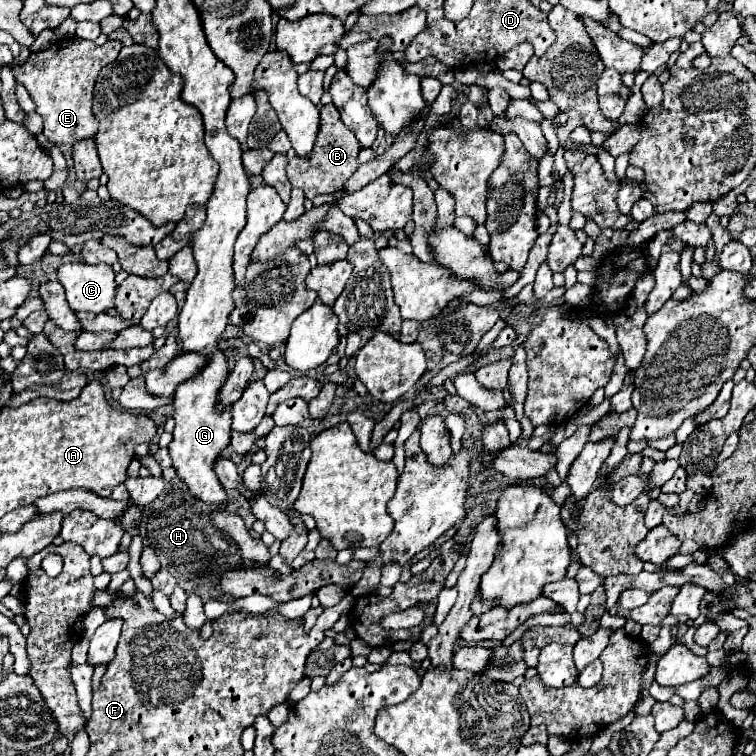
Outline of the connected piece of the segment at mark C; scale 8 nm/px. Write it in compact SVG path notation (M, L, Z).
M66 262L58 268L58 282L64 286L66 300L74 312L96 312L96 314L100 314L100 312L112 310L116 288L118 288L114 278L116 278L116 274L114 274L112 266L108 266L108 264L90 266L84 262Z

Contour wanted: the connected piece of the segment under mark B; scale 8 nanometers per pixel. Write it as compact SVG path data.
M328 104L320 110L320 120L322 120L322 124L320 124L320 132L318 132L318 140L316 140L312 158L310 160L294 158L286 166L286 174L288 174L288 180L292 182L292 186L302 188L305 197L310 200L321 194L338 192L344 186L344 182L358 168L360 144L356 142L356 136L340 122L340 116L332 104Z

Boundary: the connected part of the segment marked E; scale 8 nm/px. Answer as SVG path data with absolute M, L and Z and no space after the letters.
M72 38L70 42L56 42L50 48L30 54L26 64L14 66L14 76L22 82L36 104L36 112L44 120L44 136L56 144L72 146L78 140L92 138L98 130L98 122L92 114L92 90L94 82L104 66L116 60L122 50L120 42L106 42L96 46L94 42Z

